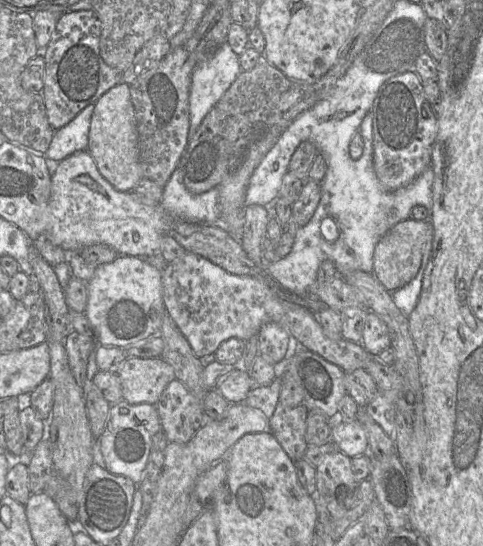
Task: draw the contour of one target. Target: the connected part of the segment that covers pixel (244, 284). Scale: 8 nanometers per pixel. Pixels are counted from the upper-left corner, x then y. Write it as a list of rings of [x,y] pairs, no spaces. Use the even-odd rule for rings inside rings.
[[[187,252],[166,265],[162,272],[162,285],[165,310],[198,358],[214,355],[219,345],[229,338],[248,341],[269,322],[284,327],[299,348],[320,355],[345,373],[364,368],[368,360],[374,357],[361,342],[328,338],[313,312],[280,299],[270,287],[268,279],[228,273],[210,260],[192,252]]]

